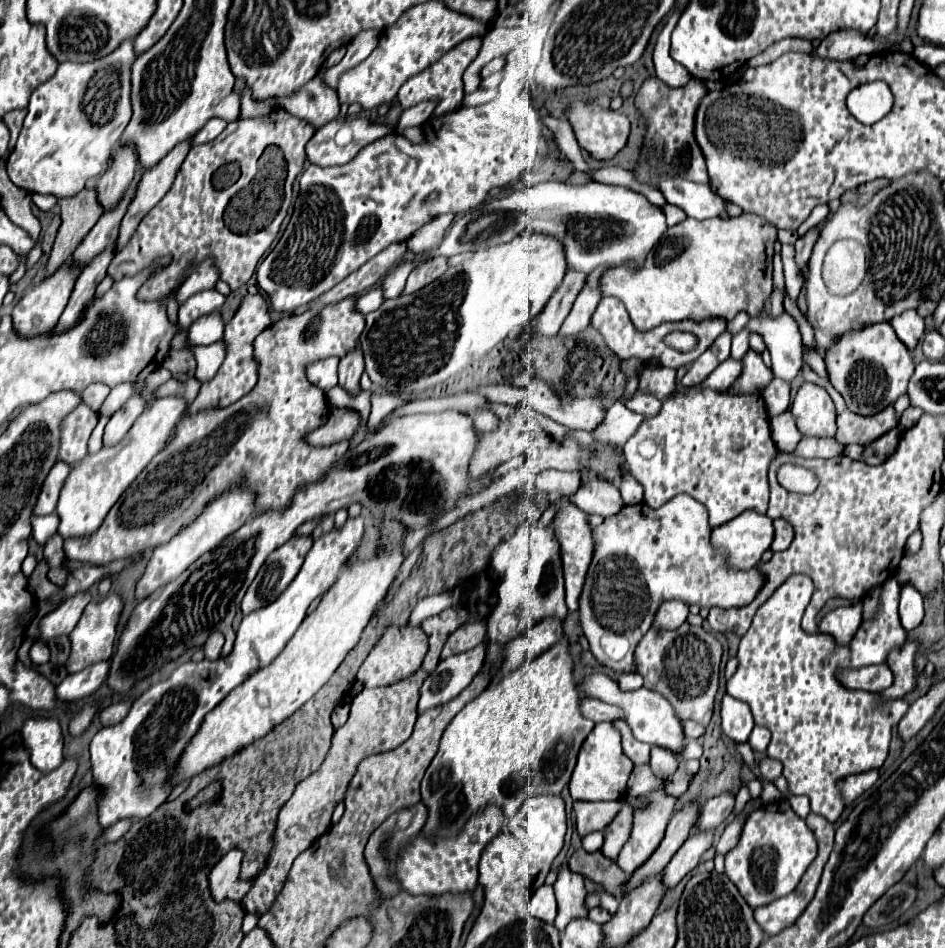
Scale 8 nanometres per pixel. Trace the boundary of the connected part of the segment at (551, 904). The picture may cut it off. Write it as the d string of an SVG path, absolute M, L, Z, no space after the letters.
M540 886L530 902L528 902L528 912L530 916L542 920L542 922L548 922L552 924L554 918L556 918L556 896L554 896L554 888L552 886Z

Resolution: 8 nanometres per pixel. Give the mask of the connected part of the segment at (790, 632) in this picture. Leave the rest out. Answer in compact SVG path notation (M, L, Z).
M794 574L768 598L768 602L762 608L758 608L750 630L742 636L740 650L738 650L740 666L736 674L728 680L728 694L748 702L754 722L772 732L772 740L766 752L770 758L776 758L782 762L784 766L782 776L788 780L788 794L808 796L810 808L814 814L822 814L830 822L836 822L844 810L844 798L836 782L850 774L862 774L862 772L880 768L884 764L888 756L892 726L900 722L902 714L908 710L910 704L904 698L880 706L876 700L876 694L862 692L862 690L846 690L836 680L834 674L838 668L860 668L868 664L884 664L886 654L894 646L904 644L906 630L902 628L900 616L898 616L900 586L894 578L884 584L876 618L862 622L862 626L858 628L856 636L848 646L838 646L834 638L830 638L828 634L822 634L822 632L806 634L800 628L800 620L813 592L814 586L810 578L806 578L804 574Z

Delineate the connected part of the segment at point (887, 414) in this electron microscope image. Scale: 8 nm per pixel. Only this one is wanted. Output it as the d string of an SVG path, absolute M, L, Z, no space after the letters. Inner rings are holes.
M888 406L878 416L870 416L870 418L858 418L858 416L850 414L850 410L844 410L838 416L836 424L838 424L838 430L836 430L834 438L838 440L838 444L866 446L866 444L878 440L882 434L896 428L898 416L894 412L894 406Z

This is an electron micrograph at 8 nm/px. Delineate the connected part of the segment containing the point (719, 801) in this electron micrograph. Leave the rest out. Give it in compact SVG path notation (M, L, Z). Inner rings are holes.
M722 792L722 794L710 798L702 806L702 812L700 812L696 828L698 830L718 828L732 814L732 808L734 808L734 792Z

